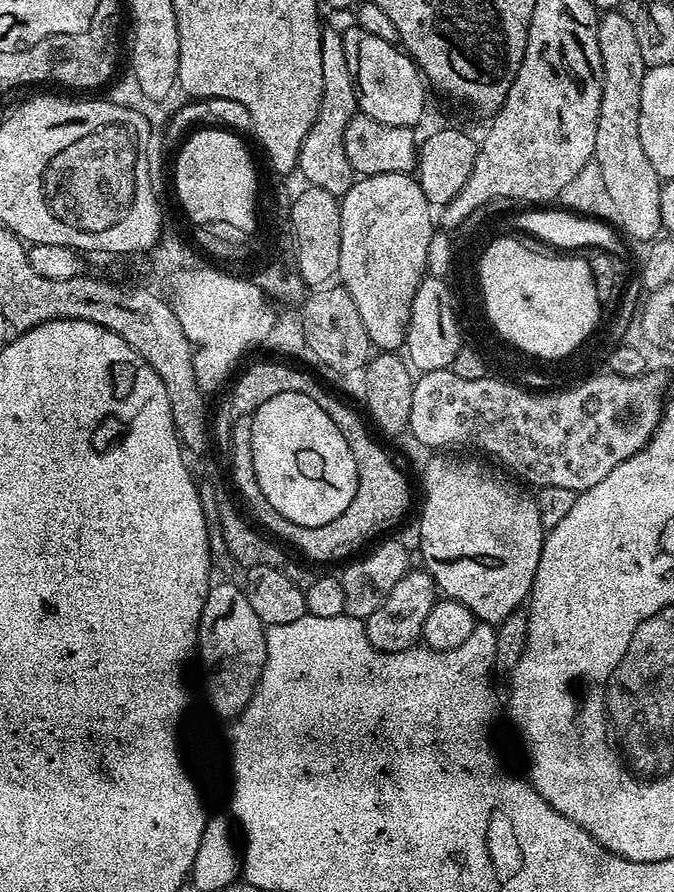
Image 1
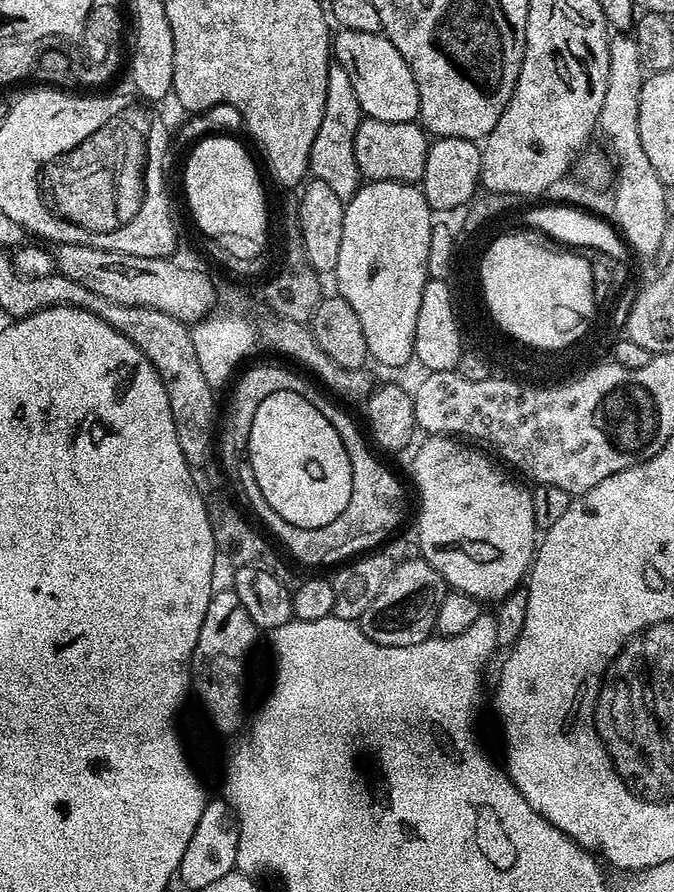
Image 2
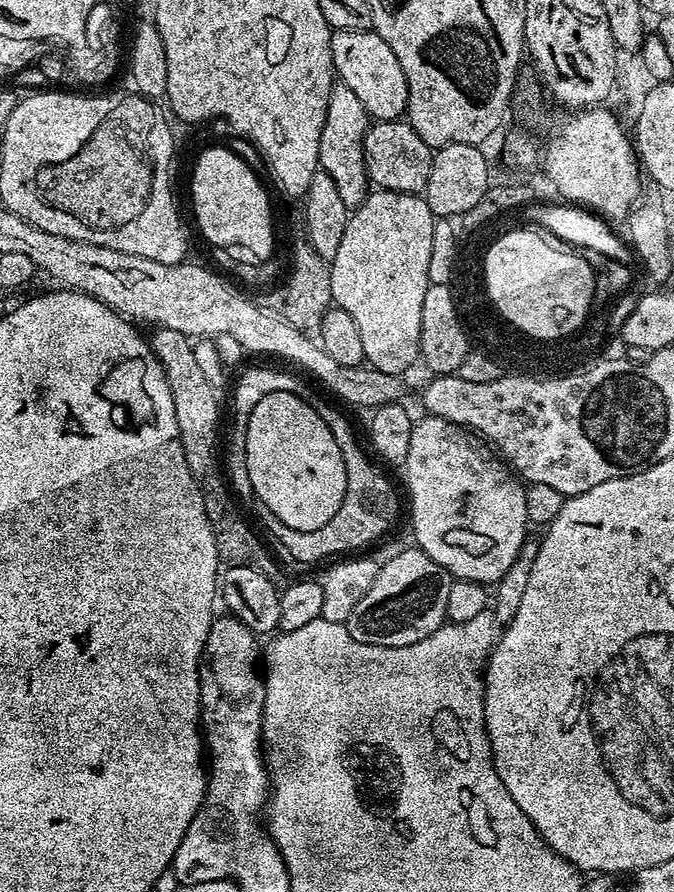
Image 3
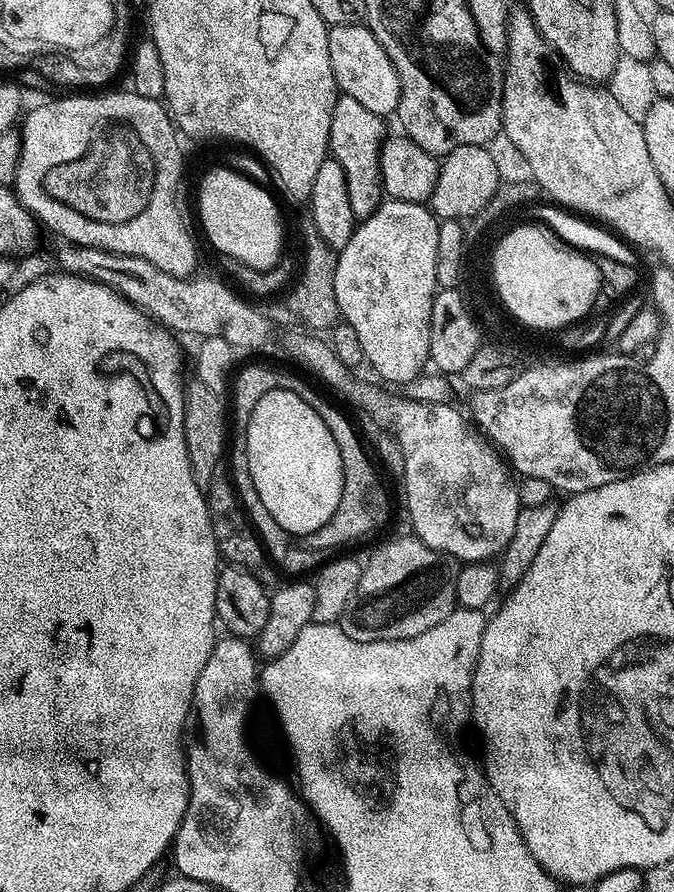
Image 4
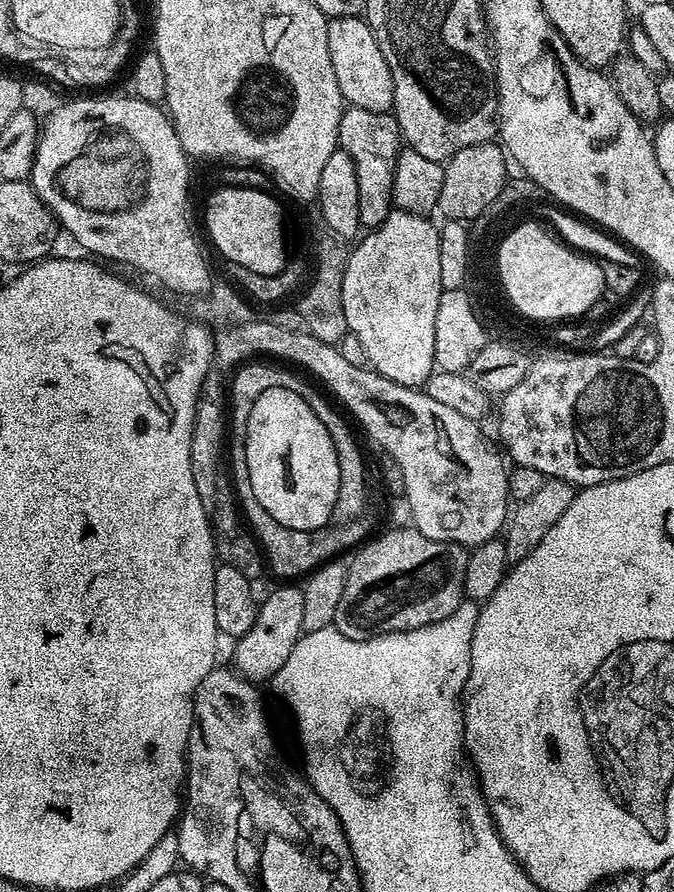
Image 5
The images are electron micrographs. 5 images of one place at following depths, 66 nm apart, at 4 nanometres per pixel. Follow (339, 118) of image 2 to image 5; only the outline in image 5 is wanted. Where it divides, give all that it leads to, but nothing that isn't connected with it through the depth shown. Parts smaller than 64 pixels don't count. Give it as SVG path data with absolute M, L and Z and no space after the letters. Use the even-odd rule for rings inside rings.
M345 107L340 125L339 147L350 154L354 170L358 174L358 218L365 229L371 230L386 222L394 210L392 187L396 159L402 150L400 127L395 115L361 108Z

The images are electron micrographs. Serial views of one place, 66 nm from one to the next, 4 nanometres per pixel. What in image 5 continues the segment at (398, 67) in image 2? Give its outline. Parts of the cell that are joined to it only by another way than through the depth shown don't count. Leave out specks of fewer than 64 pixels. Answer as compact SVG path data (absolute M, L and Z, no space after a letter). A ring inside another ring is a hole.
M360 16L331 17L328 21L328 45L334 78L338 78L338 90L345 101L353 108L388 112L394 98L390 66L386 66L378 38L374 38L367 20Z

